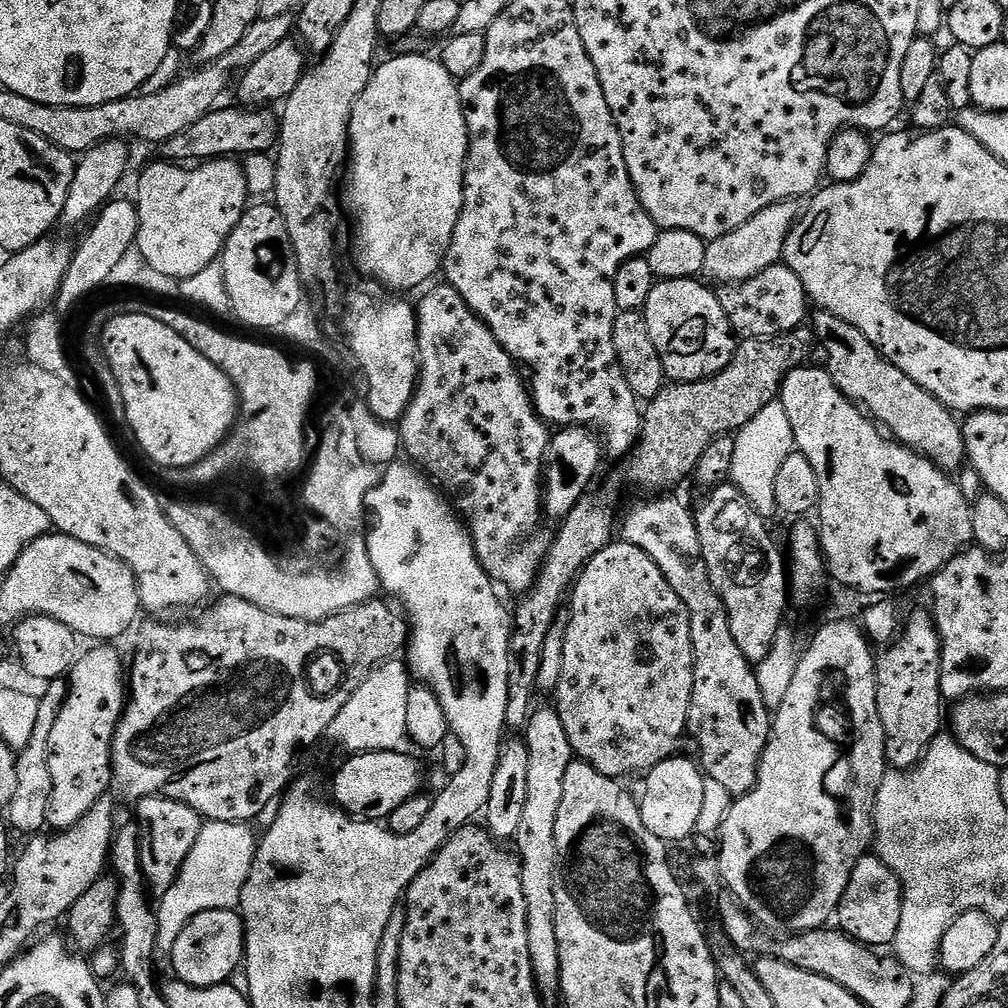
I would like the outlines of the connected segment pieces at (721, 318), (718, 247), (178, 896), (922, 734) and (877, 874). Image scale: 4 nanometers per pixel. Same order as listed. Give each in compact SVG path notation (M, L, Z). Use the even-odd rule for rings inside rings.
M696 278L663 281L646 316L650 336L664 359L665 373L685 384L719 375L738 353L738 337L732 330L725 301L699 282Z
M791 203L776 204L758 214L749 224L726 234L720 240L711 241L708 247L707 267L724 284L739 286L753 280L768 269L781 263L780 255L788 244L788 235L796 224L800 212Z
M221 820L205 823L201 827L190 854L184 859L184 864L172 883L172 889L159 899L157 920L160 923L161 941L177 940L198 914L210 910L239 909L258 847L258 836L248 828L251 827L244 822L235 824Z
M916 612L908 620L908 629L887 649L888 661L876 669L880 683L879 710L888 741L888 763L896 770L911 770L928 753L928 748L941 735L946 724L944 695L944 645L935 619L924 612Z
M875 854L866 855L856 864L852 875L852 884L848 888L848 894L844 897L844 903L838 913L839 927L847 932L853 940L869 945L876 950L880 950L883 944L895 945L896 936L900 933L904 917L905 897L904 886L899 878L892 873L890 866L886 866L886 862L882 862L880 857Z

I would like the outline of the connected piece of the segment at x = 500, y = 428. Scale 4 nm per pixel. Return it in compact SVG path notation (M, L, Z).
M451 286L436 288L421 304L418 304L418 335L421 344L420 382L412 405L408 407L407 412L404 413L404 419L398 426L403 451L409 452L417 460L413 461L454 501L457 513L466 521L466 527L472 534L472 541L476 543L476 553L480 558L480 565L484 567L493 581L499 582L501 585L504 583L506 587L513 588L516 592L525 591L524 593L527 593L537 583L550 555L550 536L548 540L547 534L540 529L540 508L542 512L546 504L542 484L540 488L540 479L544 476L544 459L548 456L549 425L544 417L537 412L533 393L530 391L526 380L524 384L524 376L519 372L521 369L518 367L517 361L513 360L507 348L500 344L495 333L477 316L475 310L466 303L462 294L458 294L456 288Z

